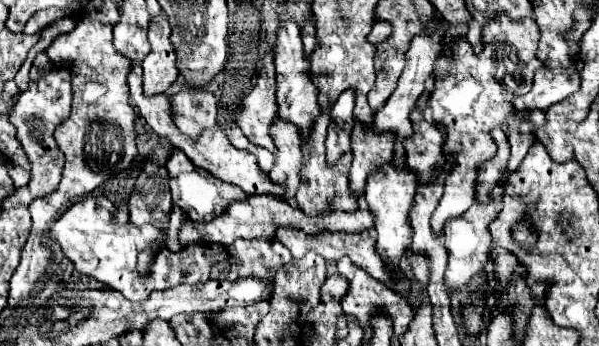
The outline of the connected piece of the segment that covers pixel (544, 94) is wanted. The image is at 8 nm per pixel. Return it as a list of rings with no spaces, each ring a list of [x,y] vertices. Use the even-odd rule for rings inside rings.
[[[539,69],[535,73],[533,89],[523,95],[515,97],[515,109],[547,109],[549,105],[561,101],[563,97],[575,93],[579,89],[579,75],[575,73],[573,79],[569,73],[551,73],[549,69]]]

